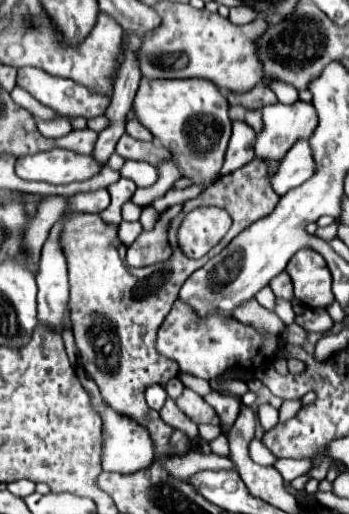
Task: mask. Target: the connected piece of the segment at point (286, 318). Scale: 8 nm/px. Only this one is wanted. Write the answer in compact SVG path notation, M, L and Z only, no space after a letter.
M278 299L276 303L278 303L278 305L276 305L276 315L284 321L286 327L292 325L294 319L296 319L296 313L292 311L292 305L290 305L290 303L282 303L282 299Z

